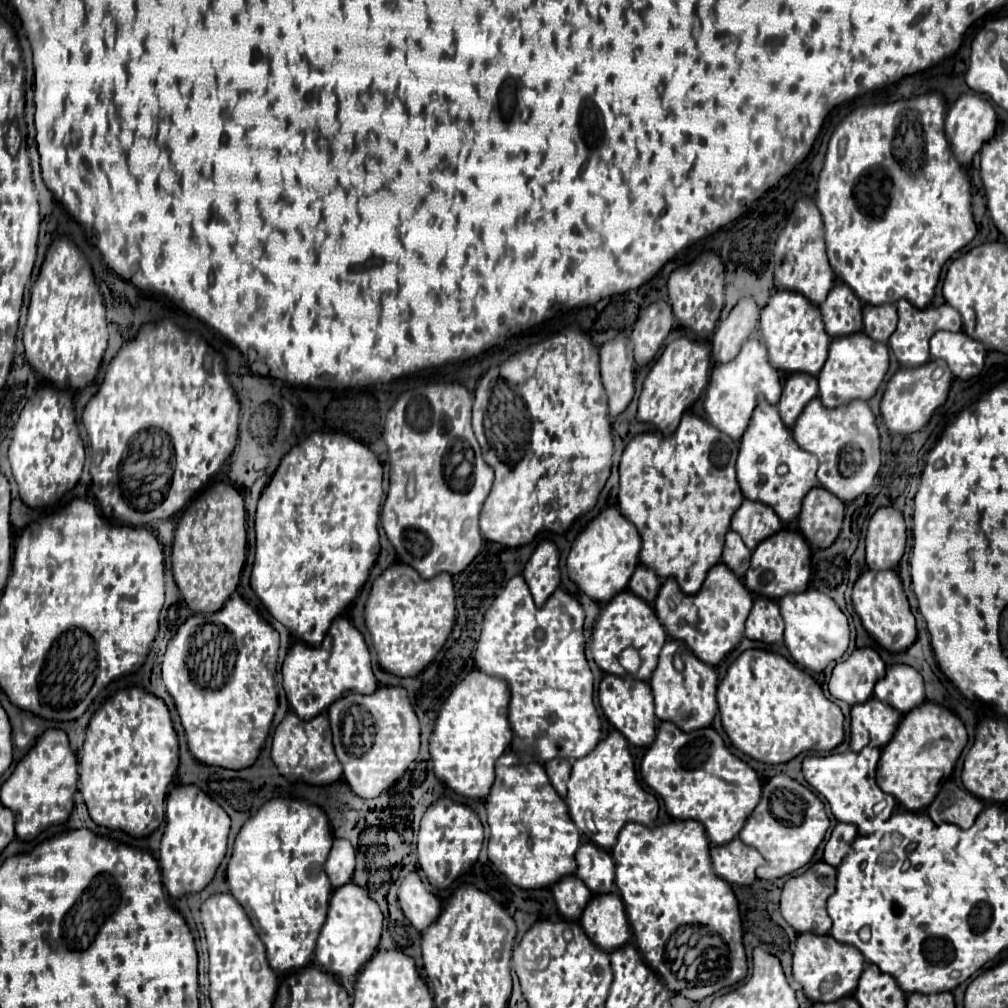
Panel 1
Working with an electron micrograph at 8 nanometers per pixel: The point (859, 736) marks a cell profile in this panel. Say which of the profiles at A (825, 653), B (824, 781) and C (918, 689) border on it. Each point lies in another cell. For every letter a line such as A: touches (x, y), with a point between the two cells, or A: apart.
A: apart
B: touches (864, 748)
C: touches (888, 704)

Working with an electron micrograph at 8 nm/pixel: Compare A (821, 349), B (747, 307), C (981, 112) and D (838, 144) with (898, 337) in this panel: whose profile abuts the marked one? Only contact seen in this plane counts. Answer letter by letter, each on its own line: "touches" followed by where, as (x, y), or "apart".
A: apart
B: apart
C: apart
D: touches (912, 304)

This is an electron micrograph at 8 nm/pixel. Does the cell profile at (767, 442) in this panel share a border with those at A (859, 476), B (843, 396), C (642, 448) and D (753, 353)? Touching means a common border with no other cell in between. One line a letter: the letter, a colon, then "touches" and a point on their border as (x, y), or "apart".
A: touches (809, 452)
B: apart
C: touches (735, 471)
D: touches (752, 412)

